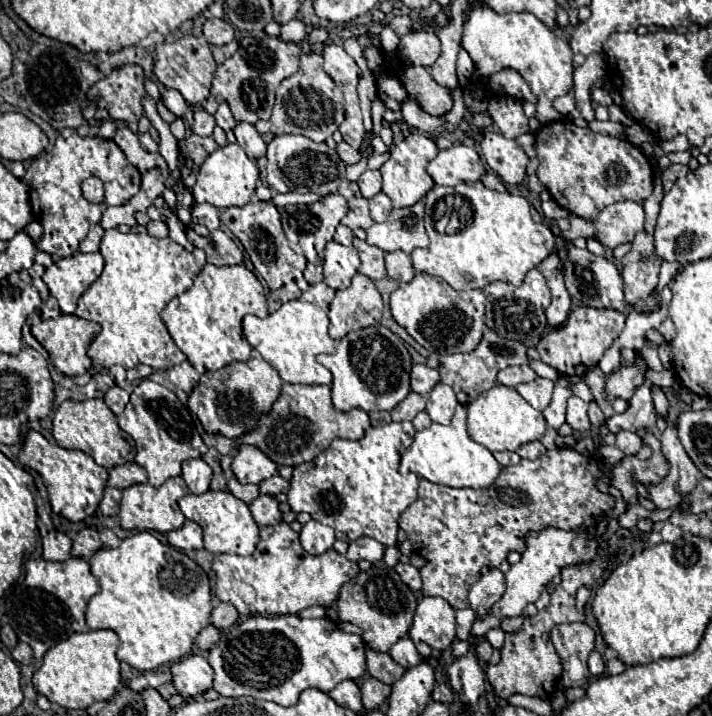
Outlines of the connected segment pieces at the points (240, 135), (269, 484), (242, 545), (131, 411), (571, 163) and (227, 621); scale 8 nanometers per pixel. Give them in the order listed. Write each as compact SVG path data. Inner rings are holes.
M240 122L236 124L234 128L234 134L236 134L236 140L238 140L238 146L254 160L266 156L266 144L264 140L260 138L260 134L256 132L256 128L248 122Z
M274 474L272 478L260 482L260 494L272 494L272 496L276 496L276 494L282 494L282 492L288 492L288 490L290 490L290 482L284 480L278 474Z
M208 490L200 496L196 494L188 494L184 498L178 500L182 514L200 524L204 530L204 548L210 550L212 554L220 554L220 552L228 552L228 554L240 554L240 556L250 556L258 544L258 526L248 510L248 506L238 500L234 494L230 492L222 492L222 490Z
M142 380L130 401L124 408L124 416L118 418L118 424L124 432L128 432L136 442L136 464L140 464L148 472L148 480L152 486L162 486L168 478L180 476L180 464L190 458L200 458L206 454L208 446L202 442L196 424L188 412L188 408L176 398L168 388Z
M570 120L544 124L534 136L540 160L536 176L550 190L552 198L576 216L596 218L608 204L620 200L644 202L652 192L652 166L642 150L628 140L596 134Z
M216 604L216 608L212 610L212 624L218 628L218 630L226 630L230 628L234 622L238 620L238 612L232 604Z

